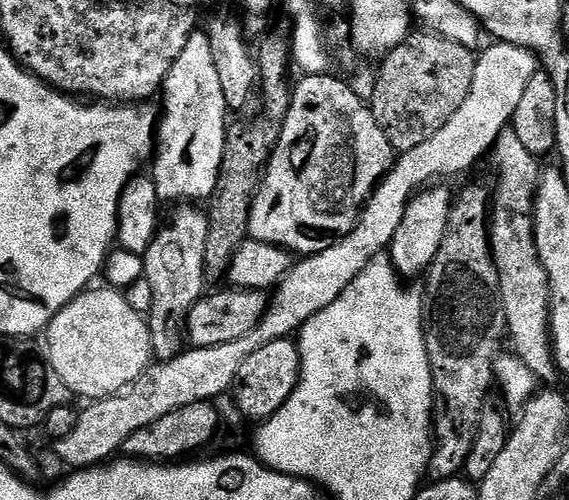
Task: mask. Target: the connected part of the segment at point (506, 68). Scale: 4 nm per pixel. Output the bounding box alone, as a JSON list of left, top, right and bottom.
[56,42,540,470]

